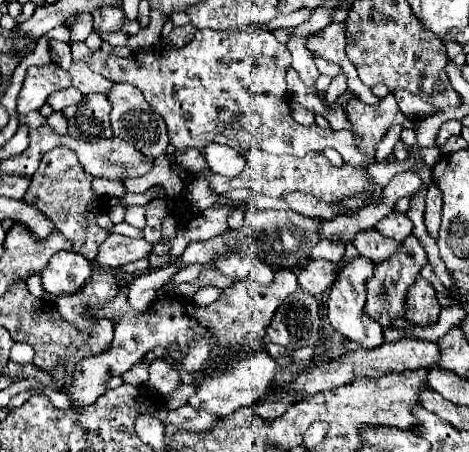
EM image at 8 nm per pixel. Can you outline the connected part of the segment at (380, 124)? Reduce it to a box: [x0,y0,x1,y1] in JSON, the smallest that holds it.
[346,94,416,156]

